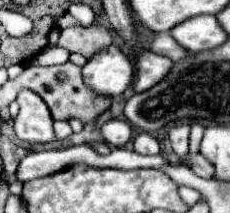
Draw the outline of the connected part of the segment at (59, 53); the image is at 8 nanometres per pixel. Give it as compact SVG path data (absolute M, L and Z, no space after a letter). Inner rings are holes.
M54 47L54 49L44 49L36 55L36 65L56 65L56 63L66 63L70 57L68 49L62 47Z

